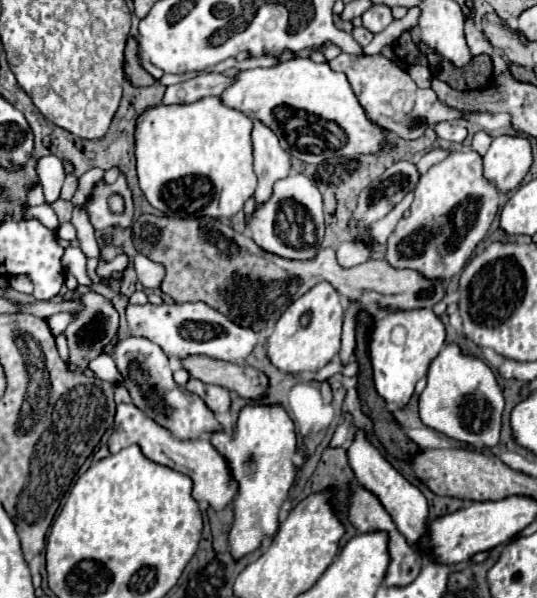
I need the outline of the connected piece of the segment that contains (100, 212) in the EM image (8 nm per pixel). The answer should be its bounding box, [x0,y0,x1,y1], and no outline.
[87,173,133,229]

